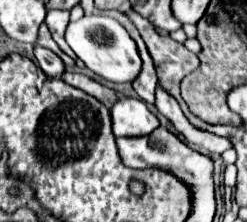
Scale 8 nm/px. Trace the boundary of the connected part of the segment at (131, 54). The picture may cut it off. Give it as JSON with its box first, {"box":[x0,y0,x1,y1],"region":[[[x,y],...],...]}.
{"box":[64,16,142,84],"region":[[[84,16],[78,22],[68,24],[64,38],[68,46],[74,50],[74,54],[84,62],[84,66],[104,80],[124,84],[124,82],[132,82],[140,74],[142,60],[138,56],[136,44],[130,38],[130,34],[114,18]]]}

